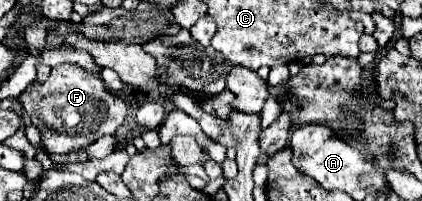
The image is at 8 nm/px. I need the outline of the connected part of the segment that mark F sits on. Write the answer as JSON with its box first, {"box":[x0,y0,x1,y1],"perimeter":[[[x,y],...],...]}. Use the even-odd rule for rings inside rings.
{"box":[19,64,127,154],"perimeter":[[[71,64],[53,66],[49,78],[43,84],[31,84],[19,100],[31,116],[33,126],[43,134],[43,148],[51,154],[65,154],[91,144],[97,138],[115,134],[127,116],[127,104],[123,98],[109,92],[97,74]]]}

